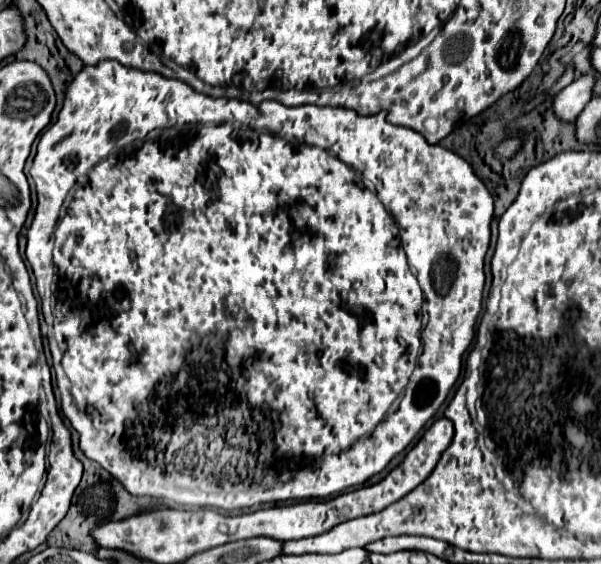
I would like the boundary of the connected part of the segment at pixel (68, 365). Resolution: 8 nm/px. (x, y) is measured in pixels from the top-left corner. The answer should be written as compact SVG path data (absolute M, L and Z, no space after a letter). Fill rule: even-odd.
M102 61L102 65L84 67L76 75L76 81L72 81L72 85L66 91L64 107L60 109L56 123L50 125L50 129L40 137L38 153L36 153L32 169L30 169L30 175L36 183L38 205L36 205L34 221L28 229L26 259L32 267L36 288L40 293L40 299L42 299L42 311L44 314L54 315L54 337L56 340L50 338L49 347L52 355L52 367L56 373L57 387L61 397L61 411L78 432L80 449L86 451L86 455L90 459L100 463L108 473L112 473L116 479L120 479L122 485L132 495L148 495L148 497L156 497L156 499L174 501L176 505L214 507L214 509L226 509L226 511L240 509L240 507L252 507L258 503L286 501L286 499L328 497L328 495L346 491L348 487L362 485L362 483L366 483L366 479L380 473L398 453L402 453L412 443L412 439L420 433L420 429L428 423L428 419L444 403L450 387L456 383L456 379L460 375L462 355L474 337L474 325L476 325L480 309L482 309L484 255L486 255L488 243L490 243L490 221L494 216L494 200L490 191L486 189L486 185L474 175L472 167L460 155L444 149L442 145L430 145L422 135L418 135L416 131L412 131L408 127L398 127L398 129L396 127L398 125L392 125L386 121L386 111L364 117L364 115L358 115L356 111L344 109L344 107L316 107L316 105L286 107L280 101L262 101L262 103L254 105L254 103L242 101L242 99L228 99L228 97L214 99L204 93L196 93L190 85L186 85L180 79L166 79L156 73L146 73L146 71L140 71L134 67L124 67L116 61ZM70 193L72 193L72 199L68 201L68 207L62 215L62 205ZM420 199L426 201L424 213L420 207Z

